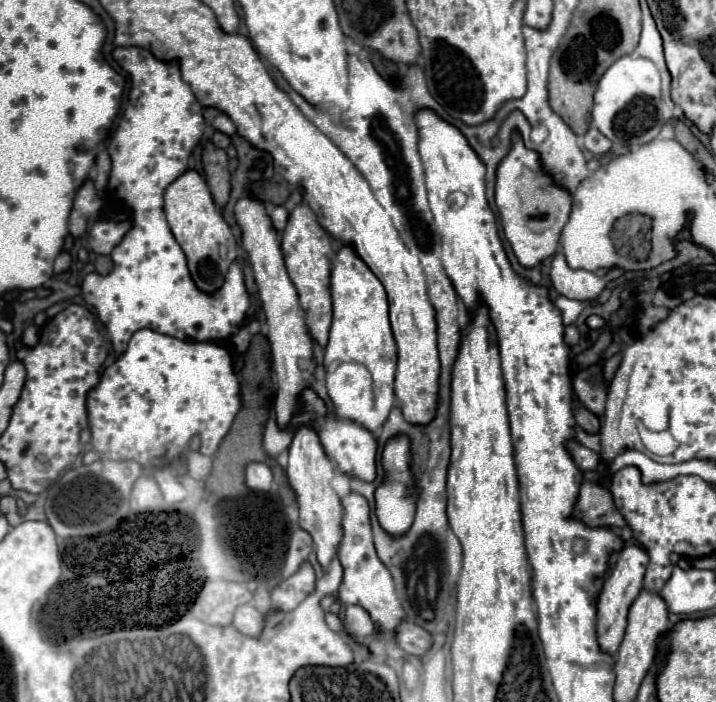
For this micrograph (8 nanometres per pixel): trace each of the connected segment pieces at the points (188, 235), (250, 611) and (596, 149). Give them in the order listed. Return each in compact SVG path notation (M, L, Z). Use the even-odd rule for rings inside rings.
M187 169L185 173L181 173L165 189L165 213L167 213L167 221L169 221L169 227L175 235L175 239L179 241L181 249L187 255L187 263L189 263L193 281L197 283L199 289L213 293L215 289L219 289L223 285L225 273L227 273L229 265L235 261L237 243L235 243L231 229L227 227L221 213L217 211L207 183L195 169ZM221 251L227 251L225 257L221 255Z
M249 603L239 605L233 617L233 627L241 631L243 635L259 635L261 633L261 621L263 615Z
M591 127L591 129L585 133L583 145L585 145L585 149L591 151L593 155L605 155L605 153L611 151L611 141L609 141L605 135L601 135L595 127Z

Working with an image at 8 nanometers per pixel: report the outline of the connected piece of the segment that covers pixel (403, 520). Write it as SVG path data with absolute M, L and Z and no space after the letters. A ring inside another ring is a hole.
M395 437L385 445L383 451L383 465L387 471L387 479L383 481L383 485L377 487L375 491L375 499L377 499L377 517L379 523L385 531L389 531L391 535L403 535L411 523L413 523L413 515L415 515L415 483L409 471L409 441L405 437Z

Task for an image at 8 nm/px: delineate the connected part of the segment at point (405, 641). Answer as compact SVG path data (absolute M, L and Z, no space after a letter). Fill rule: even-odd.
M403 621L403 623L397 627L395 641L397 641L397 645L399 645L405 653L415 655L415 657L421 657L425 651L431 649L431 645L433 645L433 635L429 635L429 631L425 631L423 627L417 627L417 623Z

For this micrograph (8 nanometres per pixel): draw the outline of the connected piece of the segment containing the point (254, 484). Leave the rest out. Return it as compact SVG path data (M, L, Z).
M249 463L245 467L245 485L251 491L271 491L273 473L265 463Z

